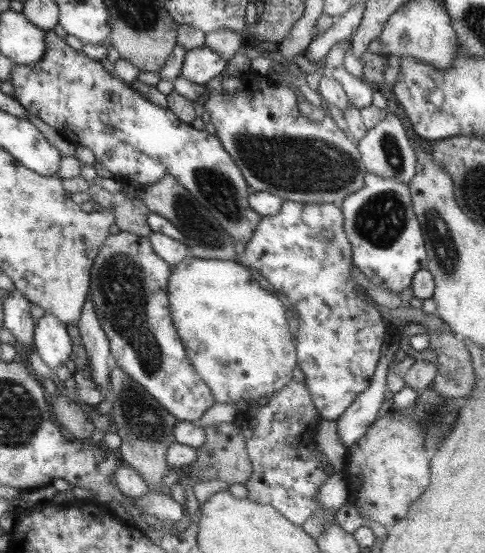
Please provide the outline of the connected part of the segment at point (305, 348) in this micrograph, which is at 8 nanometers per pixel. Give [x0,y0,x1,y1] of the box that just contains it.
[235,200,384,420]

